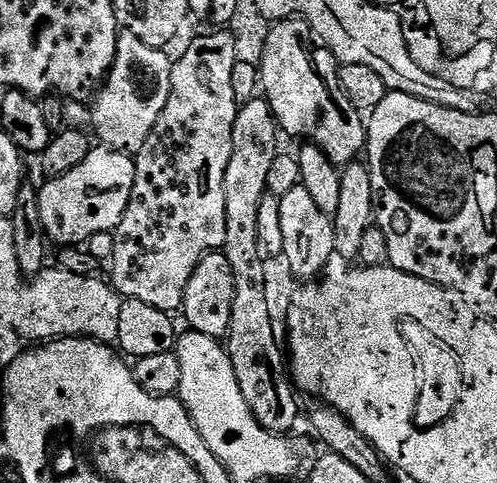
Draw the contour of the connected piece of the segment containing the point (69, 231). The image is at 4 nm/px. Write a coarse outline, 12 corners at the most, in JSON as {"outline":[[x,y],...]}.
{"outline":[[95,147],[38,190],[44,234],[82,246],[118,229],[135,158]]}

